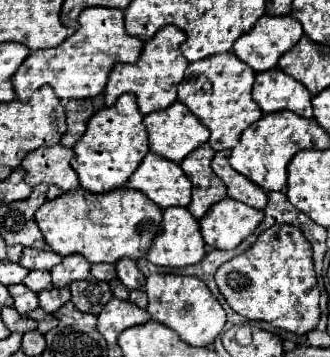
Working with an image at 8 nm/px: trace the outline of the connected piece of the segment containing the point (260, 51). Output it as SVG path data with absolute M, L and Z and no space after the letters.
M261 16L257 26L241 36L233 52L255 72L265 72L277 66L277 60L291 50L303 36L301 22L291 16Z

